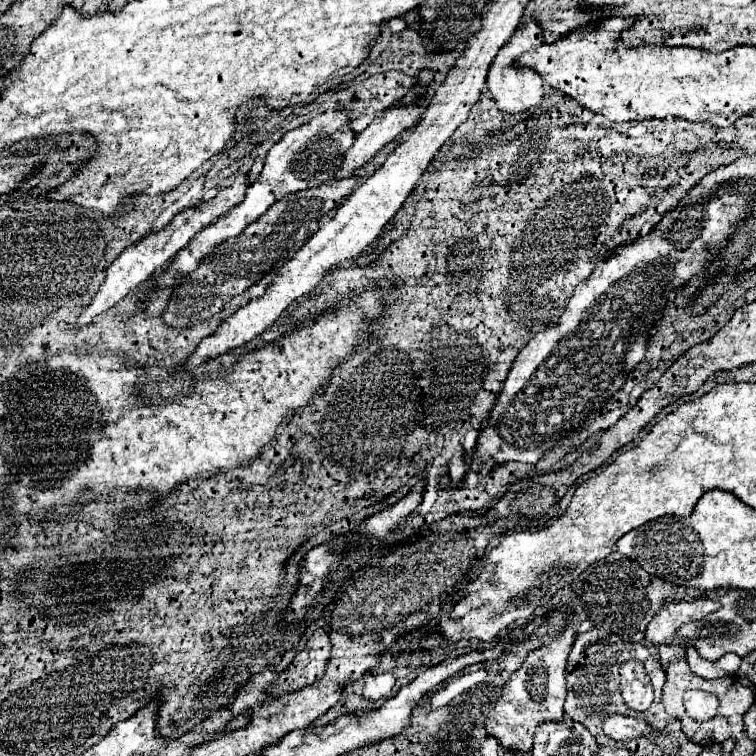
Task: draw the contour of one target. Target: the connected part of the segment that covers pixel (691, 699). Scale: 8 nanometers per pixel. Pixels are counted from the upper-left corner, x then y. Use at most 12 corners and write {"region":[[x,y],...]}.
{"region":[[685,692],[685,710],[697,722],[713,718],[717,696]]}

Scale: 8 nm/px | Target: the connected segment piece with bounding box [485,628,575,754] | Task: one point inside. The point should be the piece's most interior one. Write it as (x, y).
(535, 693)

